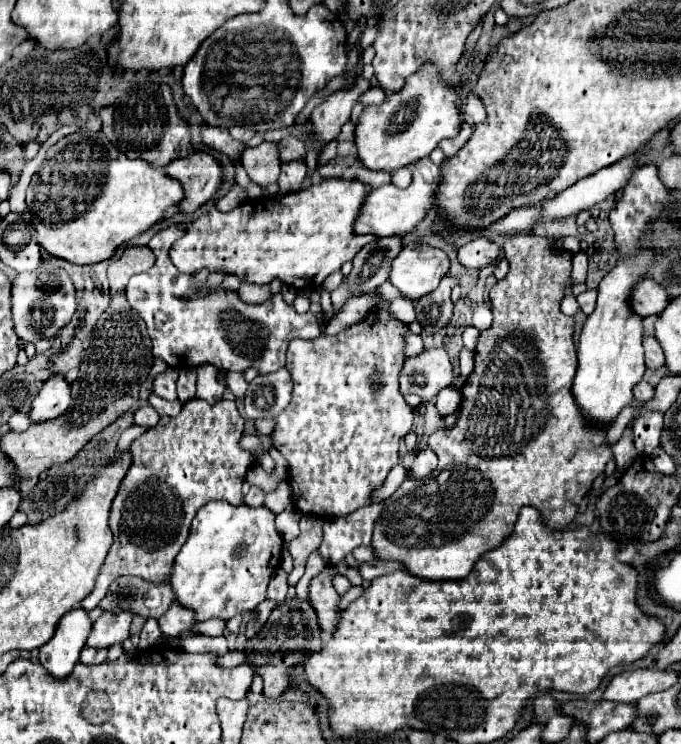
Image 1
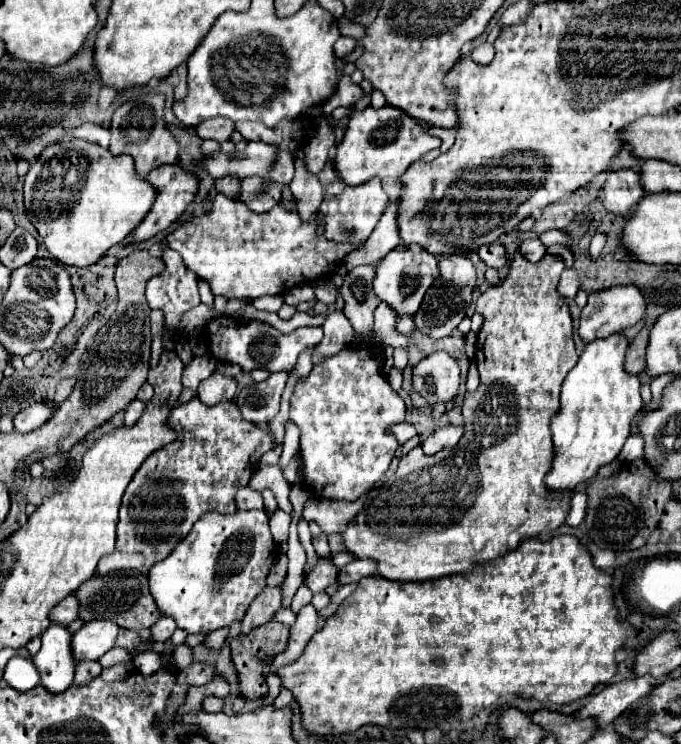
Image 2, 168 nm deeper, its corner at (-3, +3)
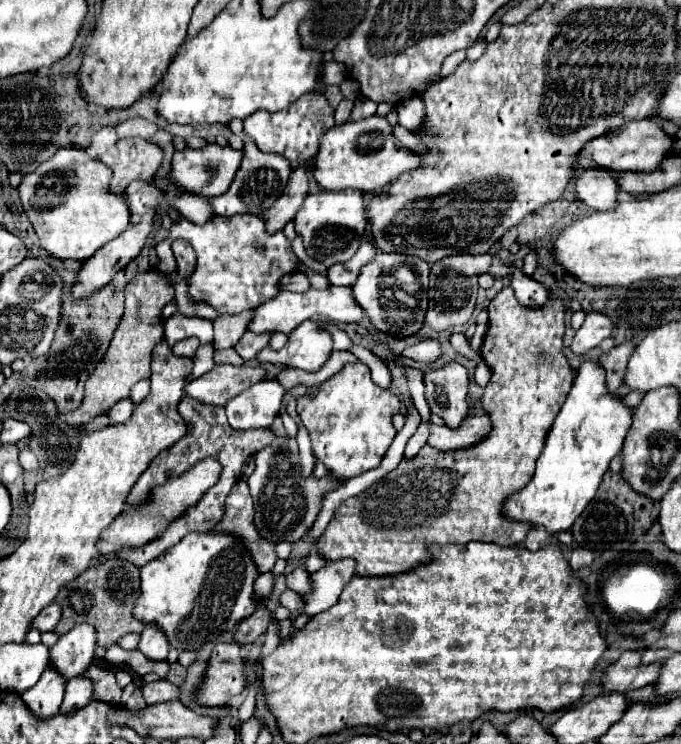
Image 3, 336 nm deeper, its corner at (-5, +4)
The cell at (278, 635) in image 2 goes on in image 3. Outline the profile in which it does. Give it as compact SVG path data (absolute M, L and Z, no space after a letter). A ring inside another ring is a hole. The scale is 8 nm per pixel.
M235 641L217 643L217 647L211 653L201 691L197 693L197 703L225 705L233 695L243 693L247 681L241 649L243 645Z

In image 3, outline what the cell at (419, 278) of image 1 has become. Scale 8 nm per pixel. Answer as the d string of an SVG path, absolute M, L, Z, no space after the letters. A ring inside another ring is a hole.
M379 253L369 265L361 269L359 279L353 285L353 295L359 305L367 311L371 325L377 331L393 333L393 335L413 335L423 327L425 311L427 311L427 285L429 285L429 263L419 257L409 257L401 253ZM401 267L409 267L413 273L413 281L401 281L397 271Z

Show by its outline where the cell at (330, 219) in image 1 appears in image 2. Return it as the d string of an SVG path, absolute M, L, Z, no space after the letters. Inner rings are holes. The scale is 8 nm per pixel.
M223 194L215 196L213 210L209 214L181 222L179 228L167 236L167 246L177 250L183 256L187 268L191 268L201 280L209 284L213 296L223 296L227 300L255 300L265 294L277 296L297 284L309 284L313 280L327 278L349 252L357 250L357 246L351 244L333 244L325 240L315 222L303 224L299 220L295 208L285 210L283 204L277 204L269 212L255 214L243 202L225 198Z

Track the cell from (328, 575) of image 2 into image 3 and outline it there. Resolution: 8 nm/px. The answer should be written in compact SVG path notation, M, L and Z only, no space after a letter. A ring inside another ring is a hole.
M297 567L293 573L287 575L287 587L293 589L299 595L307 595L313 589L313 581L311 581L311 573L303 567Z

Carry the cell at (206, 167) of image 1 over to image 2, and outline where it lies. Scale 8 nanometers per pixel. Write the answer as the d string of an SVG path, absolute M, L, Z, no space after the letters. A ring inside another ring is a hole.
M167 164L167 166L153 168L153 172L149 172L145 176L145 180L149 180L149 184L153 184L153 188L157 192L157 198L153 202L153 208L147 212L145 220L141 220L137 230L133 230L131 242L145 242L145 240L153 238L157 232L167 230L183 214L185 206L193 202L193 198L197 194L197 186L199 186L197 178L191 176L191 174L185 174L177 164Z

